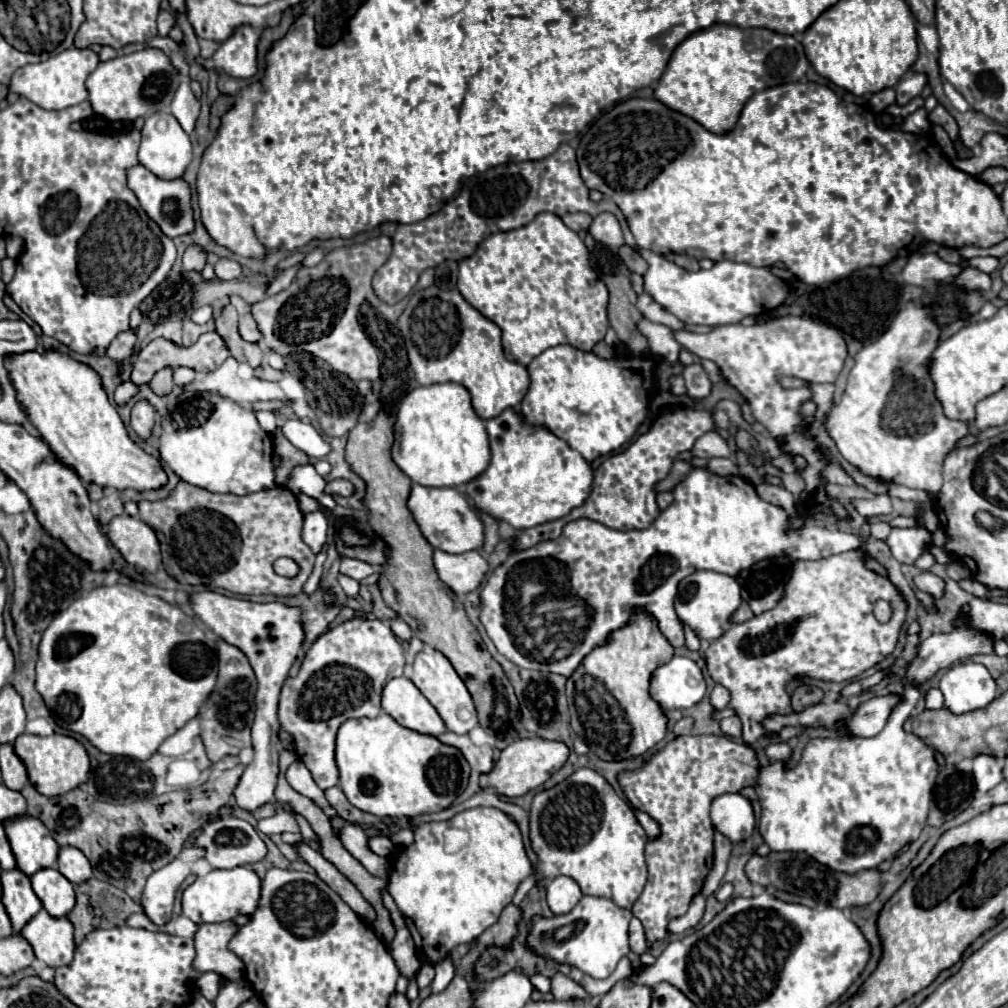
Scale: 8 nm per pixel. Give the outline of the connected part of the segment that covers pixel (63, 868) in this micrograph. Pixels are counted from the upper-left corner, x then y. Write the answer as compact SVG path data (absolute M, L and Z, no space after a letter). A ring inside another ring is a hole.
M63 847L59 851L59 859L57 859L55 869L65 879L69 879L73 885L81 885L91 879L91 865L89 865L87 857L75 847Z

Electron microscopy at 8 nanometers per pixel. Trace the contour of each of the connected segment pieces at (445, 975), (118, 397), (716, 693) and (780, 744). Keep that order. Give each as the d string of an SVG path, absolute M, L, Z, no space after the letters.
M449 959L437 963L435 965L435 971L437 971L437 975L435 975L433 983L431 983L431 991L433 993L441 993L449 985L449 981L451 981L451 975L449 975Z
M123 381L123 383L119 383L117 389L115 389L115 403L117 403L117 405L127 405L127 401L129 401L133 395L137 395L137 393L139 393L139 387L137 387L135 383Z
M715 685L715 689L711 691L711 703L715 709L725 709L729 705L729 691L723 687L723 685Z
M771 741L765 749L769 761L787 761L791 757L791 747L785 741Z

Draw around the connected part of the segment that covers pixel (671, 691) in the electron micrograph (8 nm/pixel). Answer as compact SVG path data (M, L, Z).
M673 655L671 661L659 665L651 675L651 699L663 709L689 709L705 697L707 685L703 671L689 657Z

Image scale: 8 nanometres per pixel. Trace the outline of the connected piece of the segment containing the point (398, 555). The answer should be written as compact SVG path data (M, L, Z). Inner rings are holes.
M399 399L385 403L379 407L373 419L361 419L351 431L345 447L345 461L351 471L357 473L365 481L363 505L367 509L369 527L377 537L387 543L385 565L381 565L379 575L379 591L387 607L391 607L407 625L413 629L423 643L441 651L463 683L467 685L471 697L475 697L475 707L479 713L479 725L497 737L507 733L515 733L515 725L519 723L519 703L513 693L513 685L505 677L501 665L491 657L485 645L479 641L479 633L473 623L465 615L453 615L453 593L447 591L447 585L439 581L433 567L433 549L419 533L415 519L407 509L407 497L411 489L411 479L403 475L403 471L391 459L391 443L393 443L393 421Z

